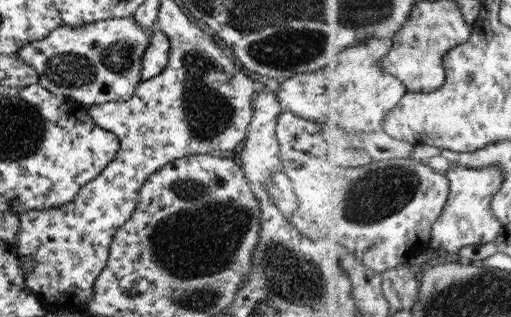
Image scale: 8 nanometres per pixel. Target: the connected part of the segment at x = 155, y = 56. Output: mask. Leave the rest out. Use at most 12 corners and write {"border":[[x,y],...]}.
{"border":[[155,25],[141,55],[140,81],[159,74],[168,61],[169,44]]}

